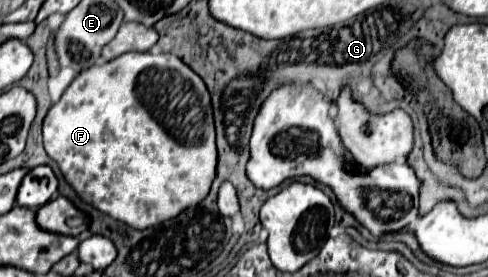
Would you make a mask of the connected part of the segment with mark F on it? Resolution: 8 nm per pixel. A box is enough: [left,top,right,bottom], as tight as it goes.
[44,53,216,229]

